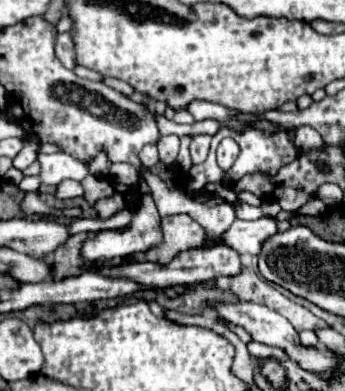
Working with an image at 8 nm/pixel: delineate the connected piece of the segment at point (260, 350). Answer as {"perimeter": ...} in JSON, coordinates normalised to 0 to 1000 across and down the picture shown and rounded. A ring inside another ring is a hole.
{"perimeter":[[[725,875],[719,885],[730,910],[794,910],[794,916],[829,916],[829,900],[817,890],[800,885],[771,885],[771,880],[748,880],[748,875]]]}

